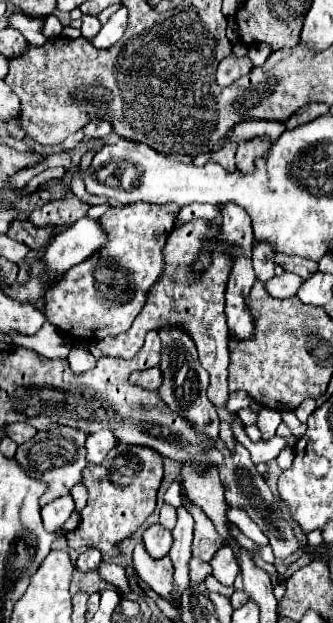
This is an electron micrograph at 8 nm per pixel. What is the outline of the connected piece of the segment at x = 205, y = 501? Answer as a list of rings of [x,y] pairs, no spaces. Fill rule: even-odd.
[[[183,466],[181,470],[183,484],[187,488],[187,498],[201,506],[201,510],[213,520],[215,530],[221,534],[221,538],[227,542],[231,538],[229,534],[229,520],[225,518],[225,510],[229,508],[223,496],[223,484],[219,480],[219,474],[215,468],[197,472],[195,466]]]

